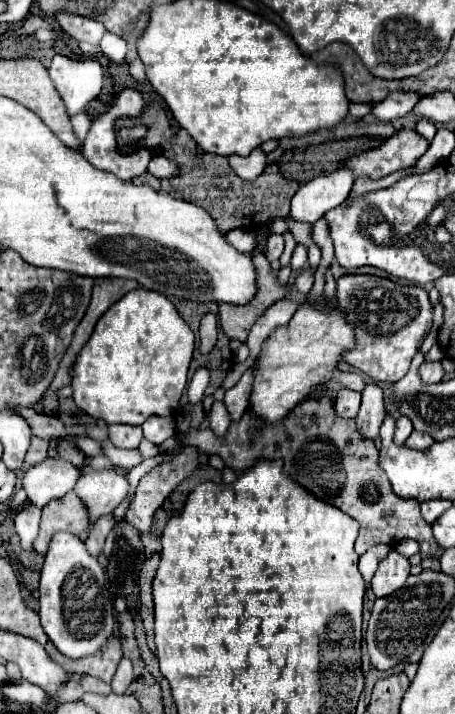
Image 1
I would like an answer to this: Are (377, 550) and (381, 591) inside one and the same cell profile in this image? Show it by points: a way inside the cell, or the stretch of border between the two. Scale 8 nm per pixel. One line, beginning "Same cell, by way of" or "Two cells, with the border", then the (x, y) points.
Two cells, with the border (369, 583), (378, 568), (379, 562), (386, 557), (387, 552), (390, 552), (391, 548)

